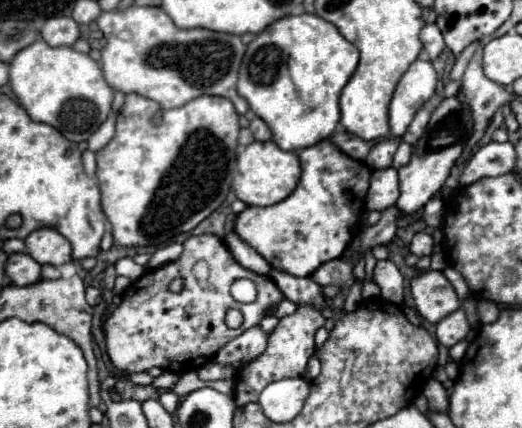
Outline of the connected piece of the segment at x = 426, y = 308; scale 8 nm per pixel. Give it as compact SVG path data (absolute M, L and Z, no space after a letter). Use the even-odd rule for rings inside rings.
M428 270L412 280L412 296L420 316L432 324L460 308L460 300L442 272Z

